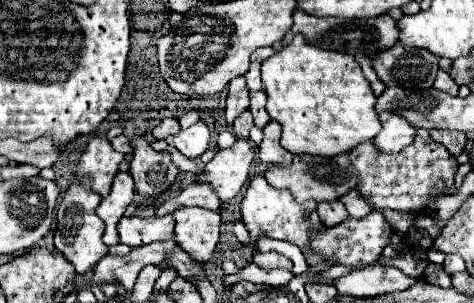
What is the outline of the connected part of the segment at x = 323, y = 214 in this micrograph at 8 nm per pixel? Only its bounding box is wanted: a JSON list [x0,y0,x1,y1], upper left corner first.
[319,201,347,227]

